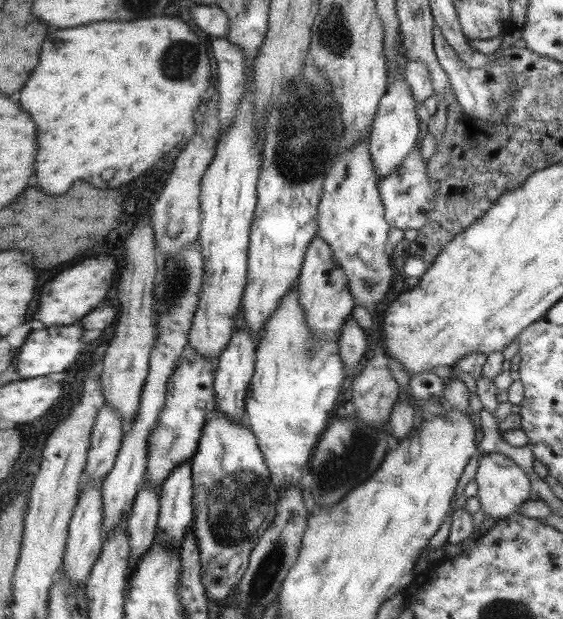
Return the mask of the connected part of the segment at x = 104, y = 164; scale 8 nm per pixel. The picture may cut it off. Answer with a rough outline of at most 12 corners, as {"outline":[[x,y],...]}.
{"outline":[[178,17],[48,34],[36,184],[115,189],[202,124]]}

